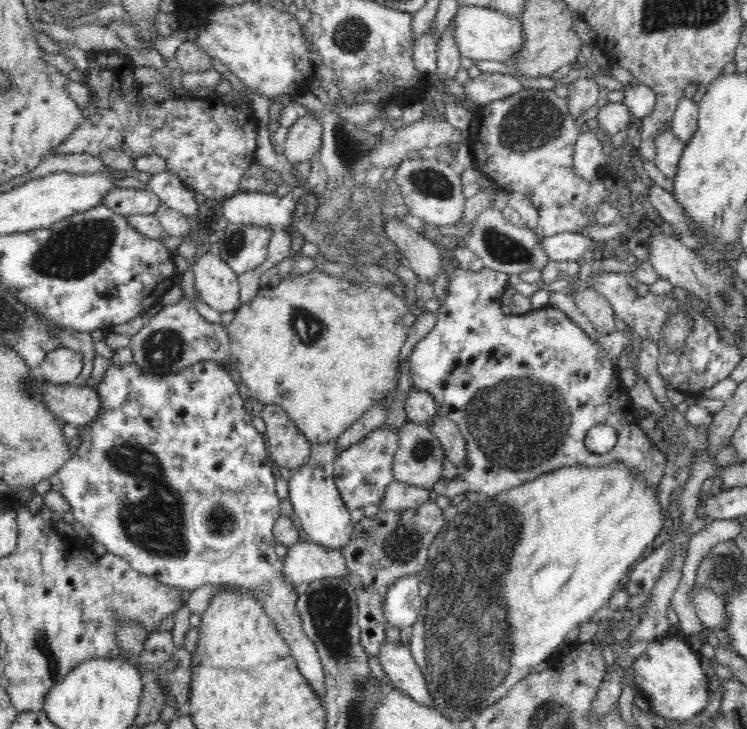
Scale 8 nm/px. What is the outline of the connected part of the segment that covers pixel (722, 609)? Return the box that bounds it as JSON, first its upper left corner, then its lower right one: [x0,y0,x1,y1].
[693,584,728,630]

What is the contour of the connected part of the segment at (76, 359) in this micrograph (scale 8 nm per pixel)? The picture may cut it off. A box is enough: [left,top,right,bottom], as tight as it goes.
[40,346,82,384]

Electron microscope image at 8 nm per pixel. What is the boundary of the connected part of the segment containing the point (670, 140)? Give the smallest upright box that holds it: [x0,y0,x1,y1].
[654,124,684,183]

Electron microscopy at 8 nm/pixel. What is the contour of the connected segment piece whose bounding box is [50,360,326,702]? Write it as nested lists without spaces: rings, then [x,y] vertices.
[[[212,360],[200,361],[176,374],[166,376],[140,371],[140,367],[134,362],[123,366],[112,363],[102,375],[95,389],[100,397],[99,415],[90,424],[79,427],[79,446],[71,458],[50,478],[52,488],[63,494],[68,501],[75,520],[90,533],[90,541],[102,543],[108,552],[124,558],[132,569],[158,579],[168,587],[177,587],[192,592],[205,586],[204,584],[224,584],[252,591],[260,599],[260,604],[264,607],[266,614],[275,621],[282,638],[289,644],[298,669],[306,682],[310,683],[312,692],[324,702],[325,671],[317,646],[304,632],[302,619],[296,608],[300,588],[295,587],[292,581],[284,581],[283,562],[280,561],[275,550],[277,541],[273,536],[273,529],[280,516],[281,501],[276,494],[276,480],[274,479],[276,466],[273,458],[269,456],[263,434],[256,430],[252,423],[252,414],[249,414],[244,407],[244,390],[239,380],[230,375],[224,364]]]

